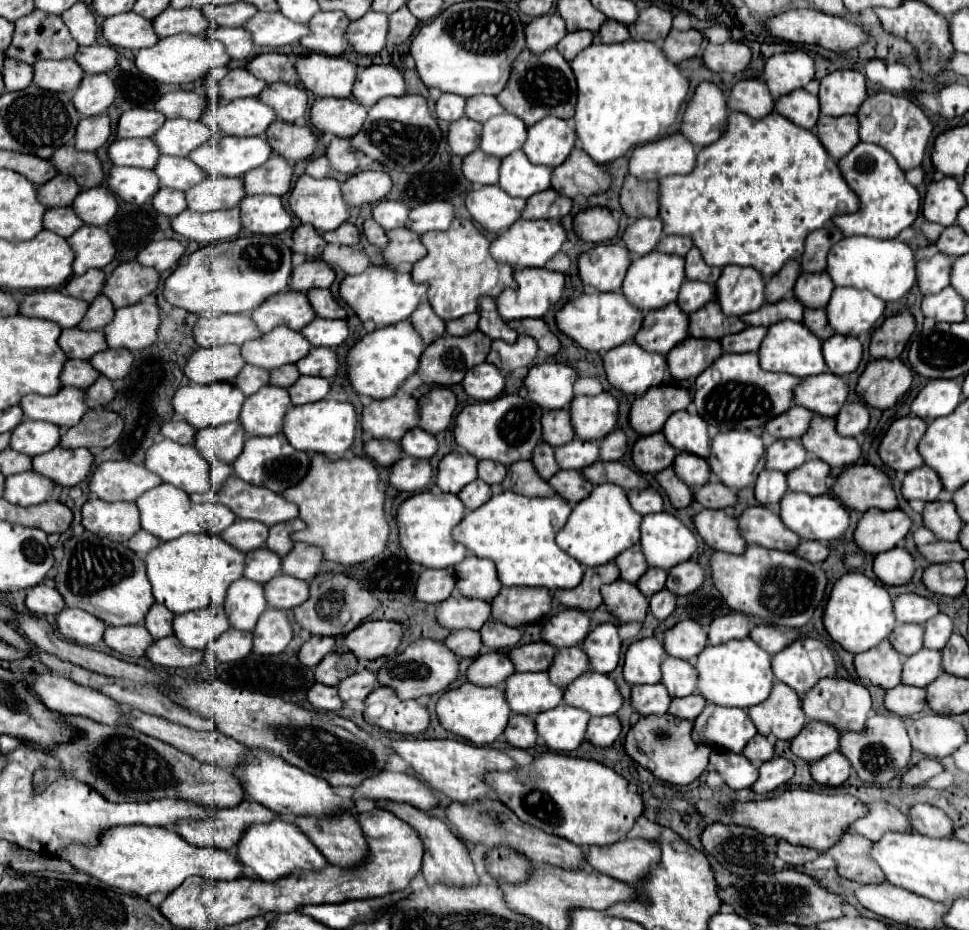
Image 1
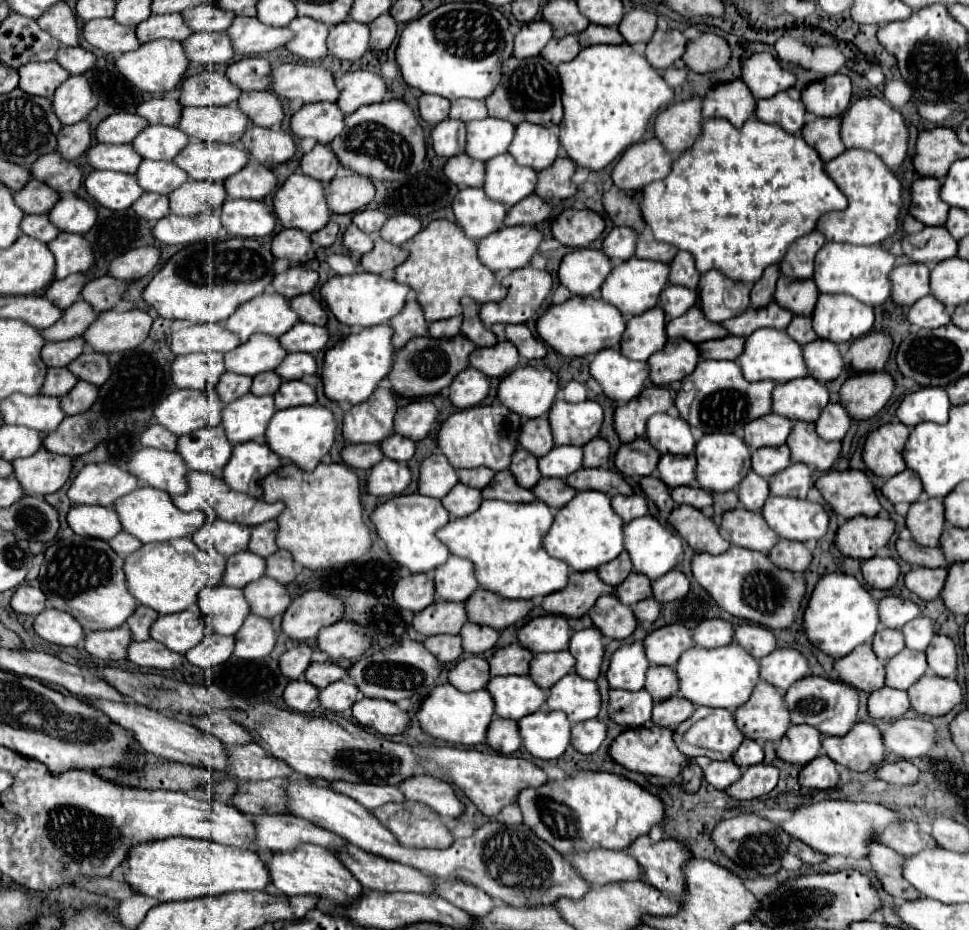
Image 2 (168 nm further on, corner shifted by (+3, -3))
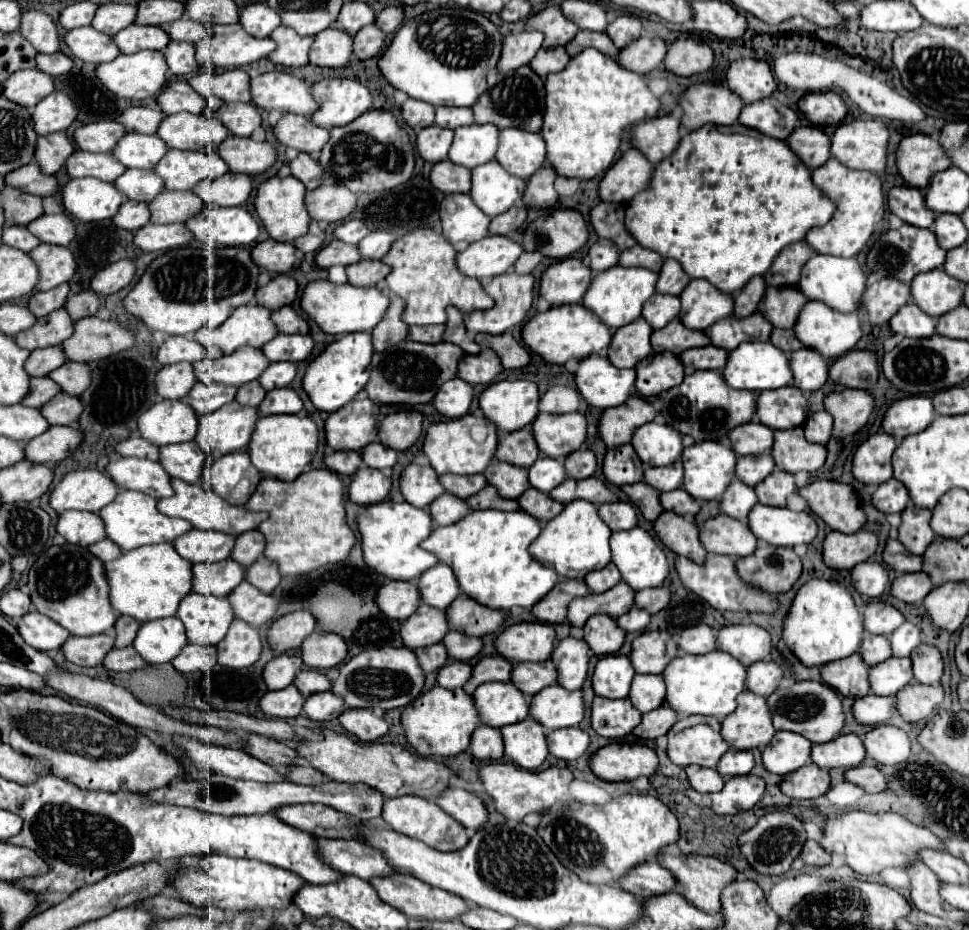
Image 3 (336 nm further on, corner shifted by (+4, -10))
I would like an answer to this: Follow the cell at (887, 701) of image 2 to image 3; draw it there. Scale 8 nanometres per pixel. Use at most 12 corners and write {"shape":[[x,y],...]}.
{"shape":[[896,697],[854,701],[854,719],[882,725],[896,713]]}

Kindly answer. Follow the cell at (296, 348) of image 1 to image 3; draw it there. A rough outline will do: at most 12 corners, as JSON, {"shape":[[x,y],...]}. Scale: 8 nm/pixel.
{"shape":[[250,345],[220,359],[194,363],[214,383],[244,385],[258,379],[270,361]]}

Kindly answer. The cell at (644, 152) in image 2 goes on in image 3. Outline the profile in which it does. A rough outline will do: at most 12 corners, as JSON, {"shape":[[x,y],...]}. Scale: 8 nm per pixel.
{"shape":[[628,149],[600,181],[600,199],[628,203],[654,165]]}

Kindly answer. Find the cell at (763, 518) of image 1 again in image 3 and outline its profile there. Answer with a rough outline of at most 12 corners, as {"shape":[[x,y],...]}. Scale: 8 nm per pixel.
{"shape":[[728,515],[708,519],[700,541],[708,553],[746,557],[756,535]]}

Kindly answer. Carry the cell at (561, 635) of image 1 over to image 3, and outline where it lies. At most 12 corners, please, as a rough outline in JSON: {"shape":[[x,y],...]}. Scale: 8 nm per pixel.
{"shape":[[518,623],[496,639],[512,663],[546,661],[556,631],[546,623]]}

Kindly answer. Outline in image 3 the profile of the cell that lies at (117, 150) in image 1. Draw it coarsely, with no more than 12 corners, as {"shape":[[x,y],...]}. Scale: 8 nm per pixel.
{"shape":[[74,151],[66,161],[70,177],[116,181],[126,169],[112,151]]}

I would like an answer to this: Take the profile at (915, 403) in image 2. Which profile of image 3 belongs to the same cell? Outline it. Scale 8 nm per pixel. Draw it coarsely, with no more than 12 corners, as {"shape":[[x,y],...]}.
{"shape":[[932,399],[894,401],[882,429],[902,441],[934,421]]}

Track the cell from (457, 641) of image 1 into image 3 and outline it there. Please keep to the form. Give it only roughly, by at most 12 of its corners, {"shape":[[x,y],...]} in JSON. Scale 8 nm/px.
{"shape":[[442,643],[414,651],[426,673],[438,671],[448,661]]}

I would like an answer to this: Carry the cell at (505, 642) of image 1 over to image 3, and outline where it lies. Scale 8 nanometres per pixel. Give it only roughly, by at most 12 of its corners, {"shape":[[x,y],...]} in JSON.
{"shape":[[450,631],[442,639],[448,657],[470,661],[482,651],[480,637]]}

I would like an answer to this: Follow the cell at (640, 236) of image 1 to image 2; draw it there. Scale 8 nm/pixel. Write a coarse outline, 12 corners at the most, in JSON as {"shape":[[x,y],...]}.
{"shape":[[613,228],[603,240],[611,262],[635,254],[637,232]]}

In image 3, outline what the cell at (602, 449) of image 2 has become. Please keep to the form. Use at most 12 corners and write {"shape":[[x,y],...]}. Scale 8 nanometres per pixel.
{"shape":[[578,449],[566,457],[566,473],[572,479],[592,477],[596,455]]}

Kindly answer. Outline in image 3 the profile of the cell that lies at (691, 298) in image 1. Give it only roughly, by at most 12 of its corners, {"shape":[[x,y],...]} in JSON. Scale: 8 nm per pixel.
{"shape":[[654,293],[644,319],[662,329],[680,315],[680,297]]}

